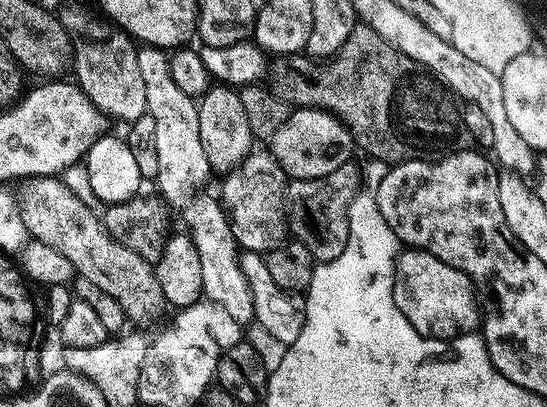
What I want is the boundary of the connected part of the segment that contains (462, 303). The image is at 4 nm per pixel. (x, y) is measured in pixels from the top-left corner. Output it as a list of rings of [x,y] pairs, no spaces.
[[[402,250],[398,253],[398,264],[392,270],[392,275],[398,309],[421,336],[428,336],[431,340],[451,341],[458,336],[473,333],[476,326],[481,325],[483,309],[476,306],[474,285],[467,281],[466,276],[458,268],[450,268],[448,262],[440,262],[432,254],[421,250]]]

